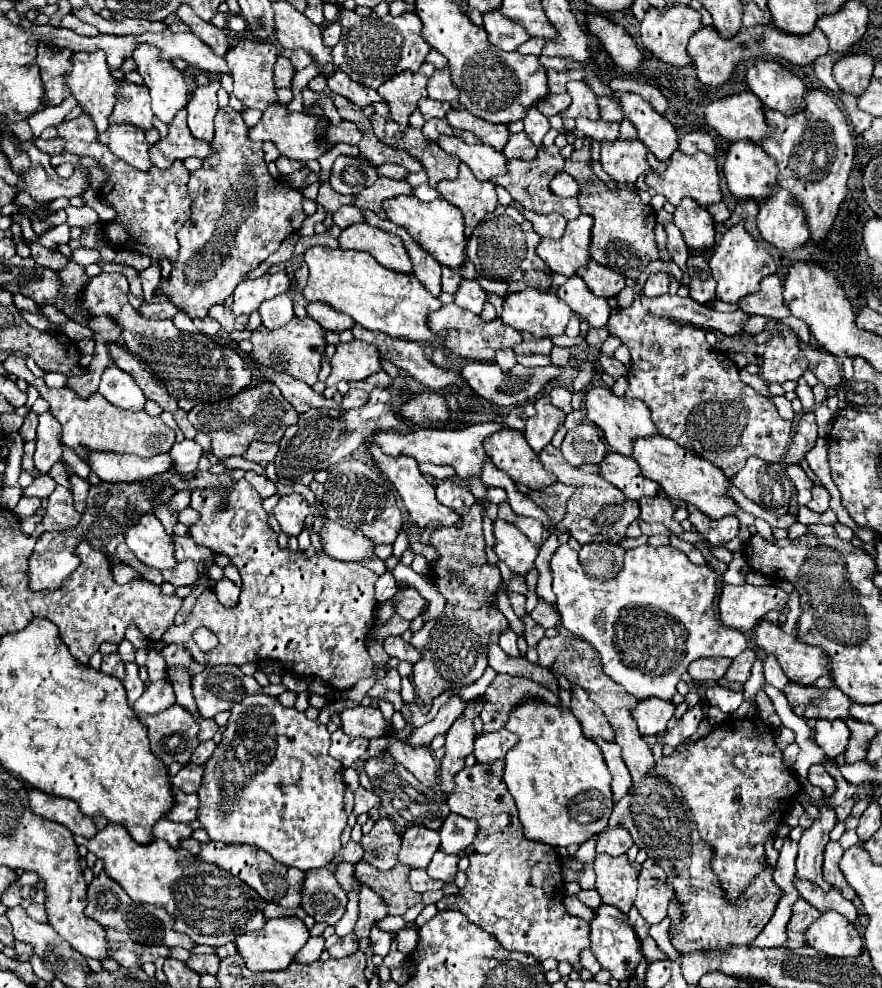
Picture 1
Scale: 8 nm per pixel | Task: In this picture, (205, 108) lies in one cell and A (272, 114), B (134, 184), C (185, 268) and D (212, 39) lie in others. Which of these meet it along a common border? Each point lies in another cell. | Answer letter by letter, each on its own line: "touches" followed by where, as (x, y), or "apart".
A: apart
B: apart
C: touches (213, 124)
D: apart

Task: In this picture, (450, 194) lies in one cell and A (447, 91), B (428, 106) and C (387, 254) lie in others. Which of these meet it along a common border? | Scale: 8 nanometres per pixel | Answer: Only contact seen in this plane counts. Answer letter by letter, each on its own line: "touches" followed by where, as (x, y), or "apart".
A: apart
B: apart
C: apart

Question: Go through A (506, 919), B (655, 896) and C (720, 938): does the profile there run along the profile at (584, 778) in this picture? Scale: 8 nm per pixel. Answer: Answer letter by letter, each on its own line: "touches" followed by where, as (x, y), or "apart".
A: touches (516, 810)
B: apart
C: touches (610, 815)

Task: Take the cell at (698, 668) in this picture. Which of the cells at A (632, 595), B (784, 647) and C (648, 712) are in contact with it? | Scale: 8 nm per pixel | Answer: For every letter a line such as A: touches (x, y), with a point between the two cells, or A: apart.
A: touches (707, 657)
B: apart
C: apart

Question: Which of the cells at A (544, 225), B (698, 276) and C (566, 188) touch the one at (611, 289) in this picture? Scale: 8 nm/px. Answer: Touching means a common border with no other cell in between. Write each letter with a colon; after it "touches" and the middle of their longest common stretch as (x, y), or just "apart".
A: apart
B: apart
C: apart

